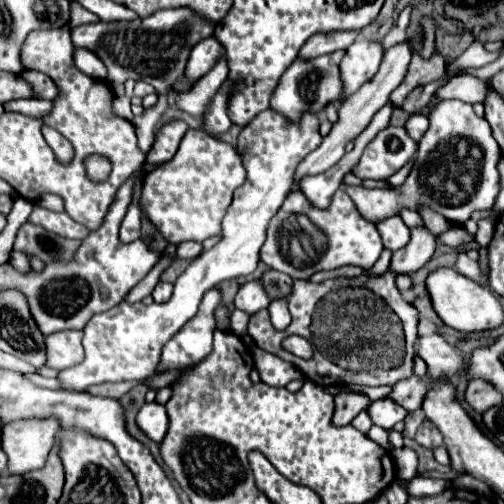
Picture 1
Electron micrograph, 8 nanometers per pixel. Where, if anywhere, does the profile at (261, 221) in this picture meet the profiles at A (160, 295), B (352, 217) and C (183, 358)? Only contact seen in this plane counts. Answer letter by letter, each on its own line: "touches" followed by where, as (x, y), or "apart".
A: touches (170, 296)
B: touches (268, 225)
C: touches (183, 325)

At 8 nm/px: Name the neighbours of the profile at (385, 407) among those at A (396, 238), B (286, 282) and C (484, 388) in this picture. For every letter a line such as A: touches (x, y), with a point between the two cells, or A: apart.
A: apart
B: apart
C: apart

